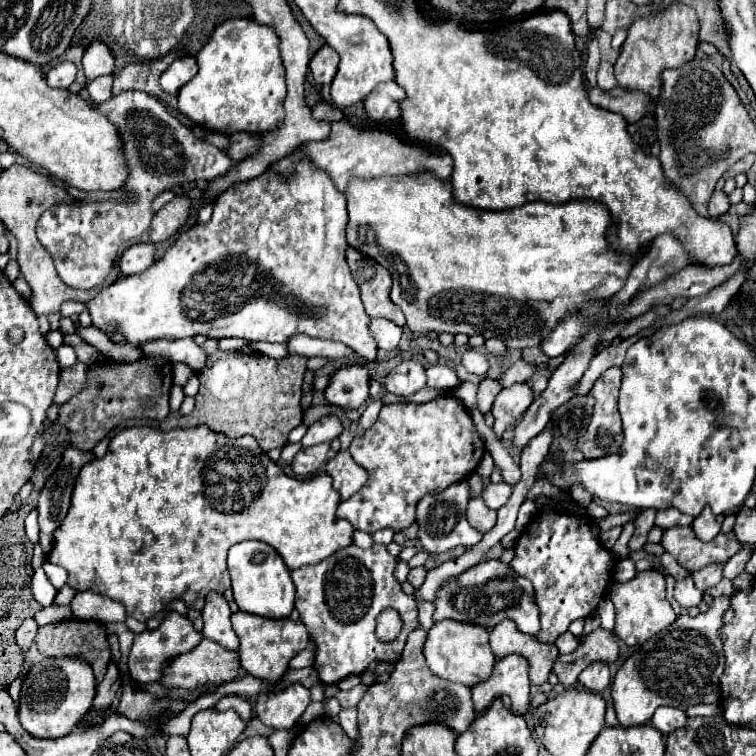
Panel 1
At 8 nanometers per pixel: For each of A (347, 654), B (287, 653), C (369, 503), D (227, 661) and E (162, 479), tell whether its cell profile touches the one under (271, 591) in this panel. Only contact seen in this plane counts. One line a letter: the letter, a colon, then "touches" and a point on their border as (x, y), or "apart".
A: touches (294, 588)
B: touches (263, 616)
C: apart
D: apart
E: touches (257, 540)

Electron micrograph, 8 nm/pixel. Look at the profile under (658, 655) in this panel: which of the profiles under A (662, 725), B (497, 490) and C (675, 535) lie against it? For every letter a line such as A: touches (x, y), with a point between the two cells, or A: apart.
A: touches (666, 707)
B: apart
C: apart

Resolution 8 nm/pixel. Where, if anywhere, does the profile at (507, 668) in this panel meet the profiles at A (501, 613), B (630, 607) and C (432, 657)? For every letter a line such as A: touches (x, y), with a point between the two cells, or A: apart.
A: apart
B: apart
C: touches (486, 678)

